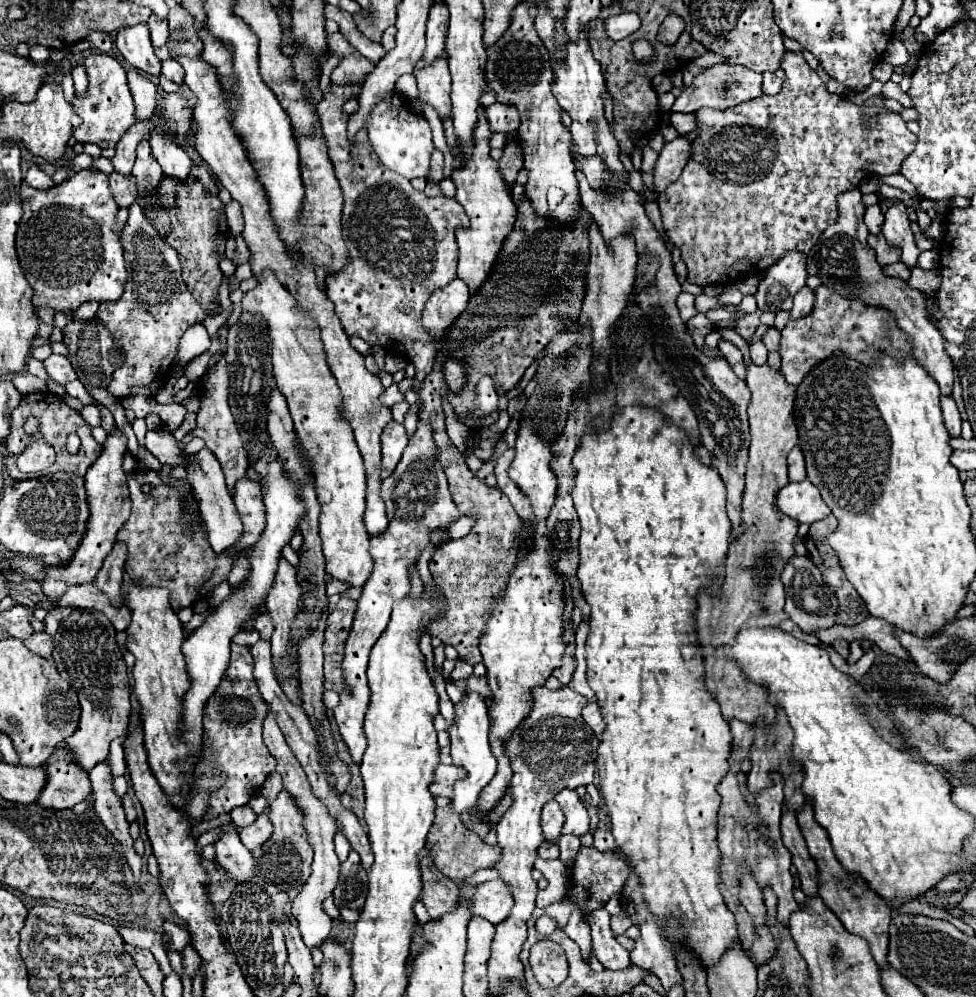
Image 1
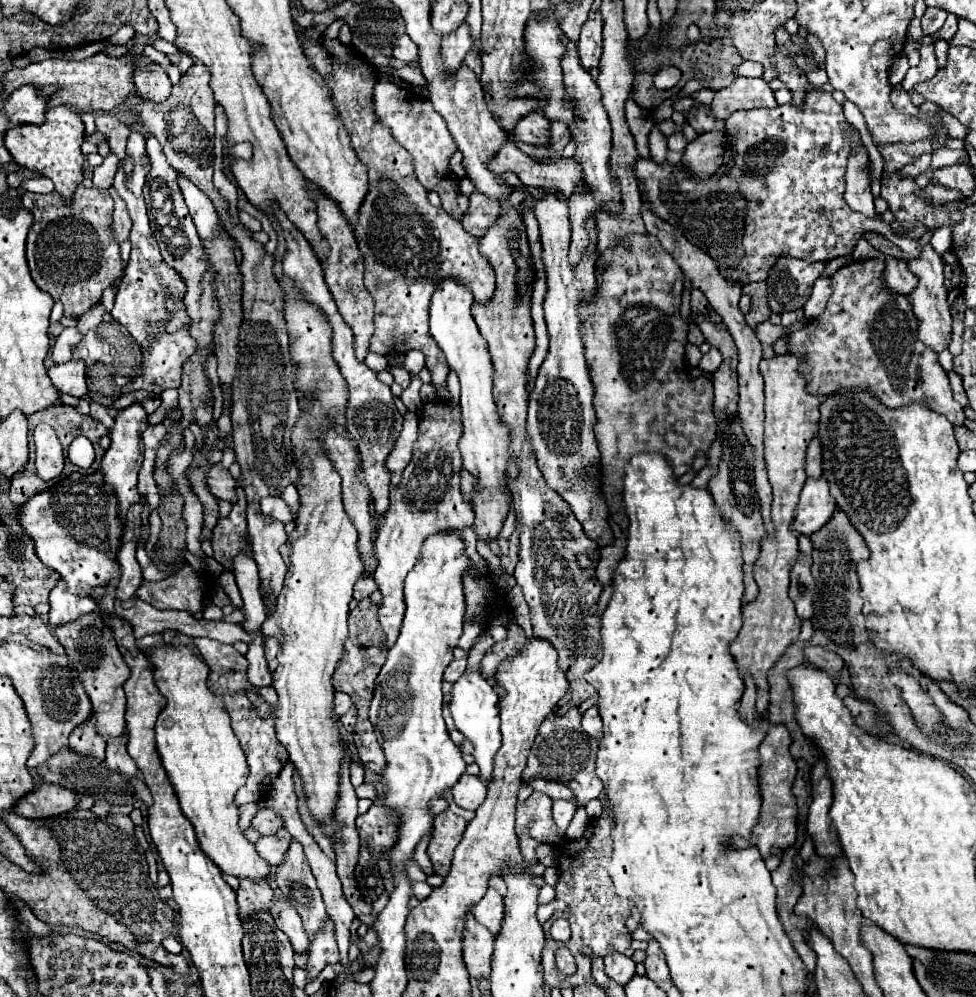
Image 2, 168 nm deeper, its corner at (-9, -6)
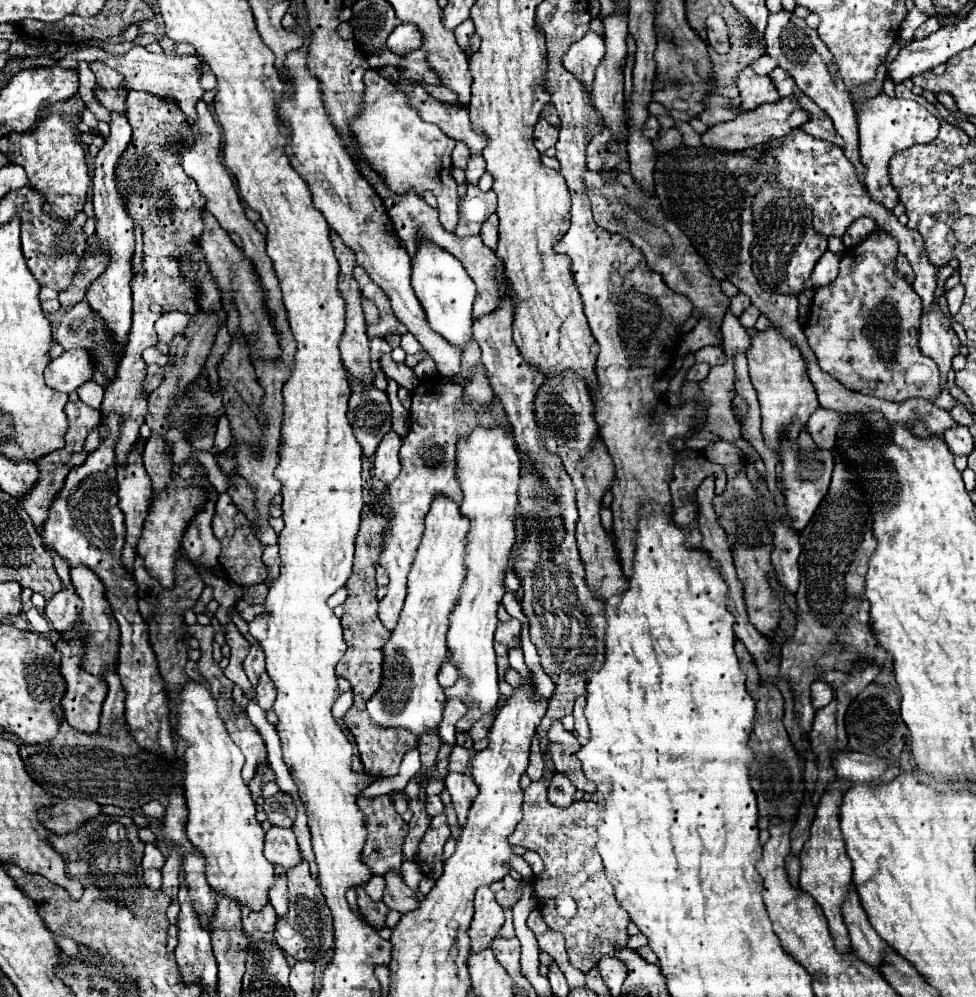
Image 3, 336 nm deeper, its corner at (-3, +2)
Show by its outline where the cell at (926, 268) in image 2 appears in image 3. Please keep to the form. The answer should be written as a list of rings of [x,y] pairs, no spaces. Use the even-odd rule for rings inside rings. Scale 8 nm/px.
[[[933,305],[931,313],[921,317],[921,333],[919,333],[919,347],[921,353],[931,357],[941,371],[941,389],[947,387],[947,373],[951,371],[951,359],[959,355],[959,339],[955,331],[947,331],[941,325],[945,315],[937,311]]]

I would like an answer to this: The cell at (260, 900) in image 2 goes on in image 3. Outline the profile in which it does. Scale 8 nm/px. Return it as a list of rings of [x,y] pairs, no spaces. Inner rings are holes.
[[[267,905],[261,913],[253,913],[247,907],[241,907],[241,913],[243,913],[243,929],[249,937],[253,937],[255,941],[269,941],[275,945],[273,929],[277,923],[277,915],[271,905]]]

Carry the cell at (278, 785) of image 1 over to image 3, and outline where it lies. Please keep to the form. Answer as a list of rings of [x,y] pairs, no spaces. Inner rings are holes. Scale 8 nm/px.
[[[271,827],[265,835],[265,857],[267,857],[267,861],[283,865],[285,869],[299,865],[301,853],[299,853],[293,831],[281,829],[281,827]]]

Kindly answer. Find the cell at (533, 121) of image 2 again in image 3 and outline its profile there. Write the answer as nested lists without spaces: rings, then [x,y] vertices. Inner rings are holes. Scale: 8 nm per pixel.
[[[543,117],[539,119],[539,123],[535,125],[535,133],[533,133],[533,139],[535,139],[535,145],[537,145],[537,151],[539,153],[545,153],[549,147],[553,147],[557,143],[557,127],[549,125]]]

